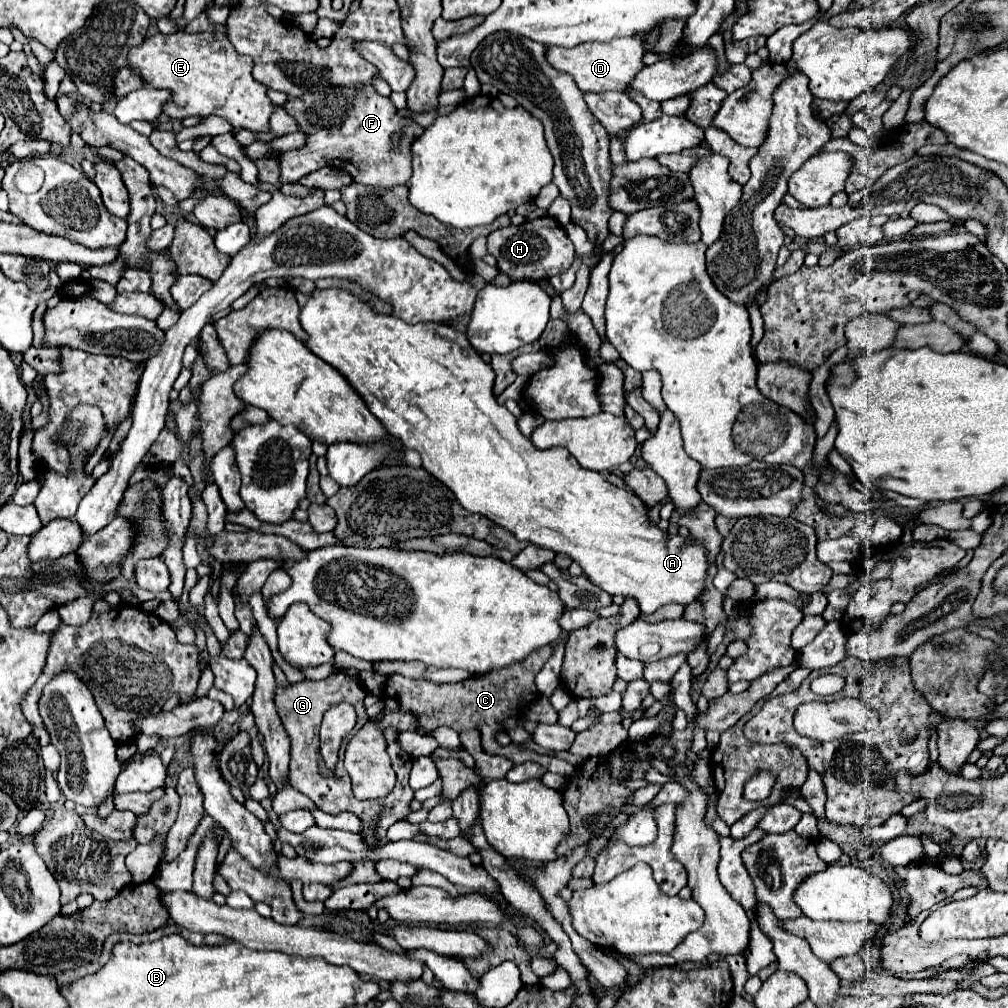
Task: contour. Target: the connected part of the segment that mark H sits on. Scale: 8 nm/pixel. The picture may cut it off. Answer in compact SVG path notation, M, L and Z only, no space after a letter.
M549 215L525 221L519 227L509 225L493 231L487 237L487 251L497 259L497 267L511 281L533 281L533 283L543 283L555 275L565 273L571 267L575 253L573 243L569 241L563 225Z

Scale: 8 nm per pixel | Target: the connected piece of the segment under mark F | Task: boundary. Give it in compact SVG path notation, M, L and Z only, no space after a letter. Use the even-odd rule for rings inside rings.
M325 89L325 93L311 93L307 97L289 99L285 109L291 117L295 117L299 121L301 131L307 135L307 145L303 149L297 149L297 151L287 151L279 157L279 161L281 161L281 181L283 183L295 183L303 175L313 173L313 171L317 171L325 165L345 169L353 177L353 181L363 183L363 185L381 187L381 189L393 189L397 185L407 185L409 183L407 181L409 175L411 175L409 145L415 141L415 137L419 137L423 133L423 127L419 127L417 123L407 121L401 115L397 115L397 109L395 109L395 105L391 103L389 97L381 97L375 89L365 89L365 97L361 97L361 93L357 93L355 89ZM395 131L405 133L399 147L393 147L393 143L391 143L391 135Z

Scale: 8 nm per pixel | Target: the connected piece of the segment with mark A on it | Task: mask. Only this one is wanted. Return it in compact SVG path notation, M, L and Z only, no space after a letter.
M315 289L311 299L307 301L307 305L301 309L301 325L309 333L307 347L349 379L353 389L367 403L369 411L377 419L381 419L381 423L387 427L387 431L393 437L397 437L403 443L405 449L413 449L413 451L417 451L421 455L423 469L429 471L433 477L437 477L443 485L447 485L455 493L457 501L465 509L469 509L473 513L485 515L493 523L497 523L497 525L505 527L507 531L511 531L519 541L529 541L529 543L533 543L537 547L551 549L553 553L569 555L571 561L581 565L583 575L589 577L593 585L597 585L603 591L613 593L613 595L633 597L639 603L641 613L651 615L651 613L655 613L659 607L663 607L667 603L679 603L679 605L687 607L689 603L697 601L703 595L703 591L705 591L703 583L707 579L707 569L709 569L709 557L707 557L705 545L701 541L697 541L695 537L671 535L669 531L659 529L657 523L651 523L649 507L633 493L633 489L629 489L629 485L625 485L625 481L619 475L615 475L611 471L589 471L589 469L581 467L577 463L577 459L565 447L553 447L553 449L547 449L547 451L535 449L533 443L529 441L529 437L519 433L515 415L511 415L503 405L497 403L497 399L493 395L493 381L495 381L493 367L481 359L481 355L469 345L469 341L467 341L467 337L463 333L457 333L455 329L449 329L445 325L433 325L433 323L405 325L403 321L397 321L397 317L393 317L393 315L377 315L377 313L373 313L373 309L369 305L361 303L355 295L351 295L347 291L341 291L341 289L325 289L325 291L317 291Z

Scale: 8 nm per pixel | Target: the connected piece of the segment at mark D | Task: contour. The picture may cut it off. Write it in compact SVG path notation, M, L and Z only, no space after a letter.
M623 37L621 41L609 41L609 43L585 43L577 45L573 49L561 49L561 47L549 47L547 49L547 61L565 73L571 73L577 87L581 91L629 91L629 85L633 77L645 67L643 55L647 53L641 45L643 41L639 37Z

